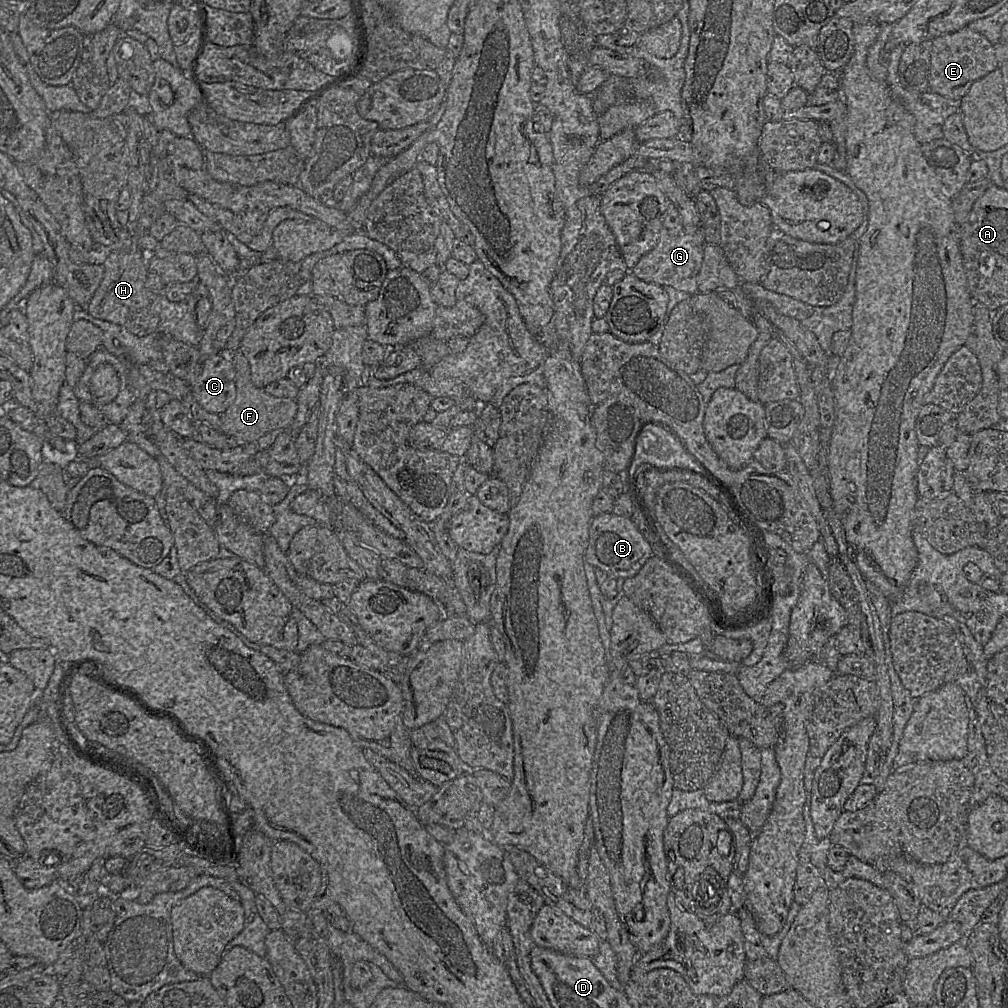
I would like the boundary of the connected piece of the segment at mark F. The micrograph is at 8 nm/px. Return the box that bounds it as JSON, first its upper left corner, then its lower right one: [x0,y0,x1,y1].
[220,350,297,444]

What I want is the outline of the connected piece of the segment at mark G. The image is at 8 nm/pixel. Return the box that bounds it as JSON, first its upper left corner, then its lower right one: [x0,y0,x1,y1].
[628,226,704,295]

